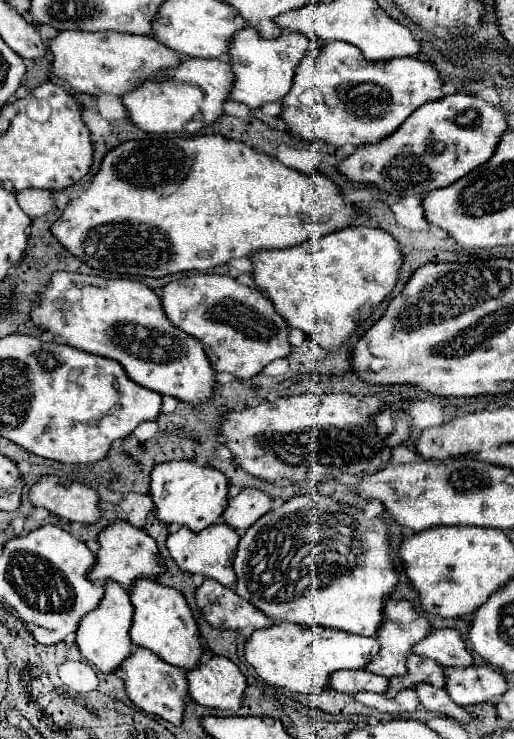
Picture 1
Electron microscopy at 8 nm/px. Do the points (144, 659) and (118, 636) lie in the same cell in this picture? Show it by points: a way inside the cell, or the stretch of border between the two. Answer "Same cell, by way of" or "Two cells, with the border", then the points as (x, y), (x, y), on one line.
Two cells, with the border (120, 669), (121, 665), (134, 653), (135, 647)

